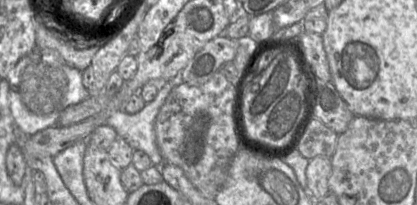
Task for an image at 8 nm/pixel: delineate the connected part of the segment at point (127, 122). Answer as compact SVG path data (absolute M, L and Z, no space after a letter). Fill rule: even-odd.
M172 81L160 83L155 99L147 103L141 111L129 114L124 110L117 110L105 123L114 128L118 137L126 140L134 150L144 151L153 166L161 166L164 163L156 142L155 119L174 86Z

